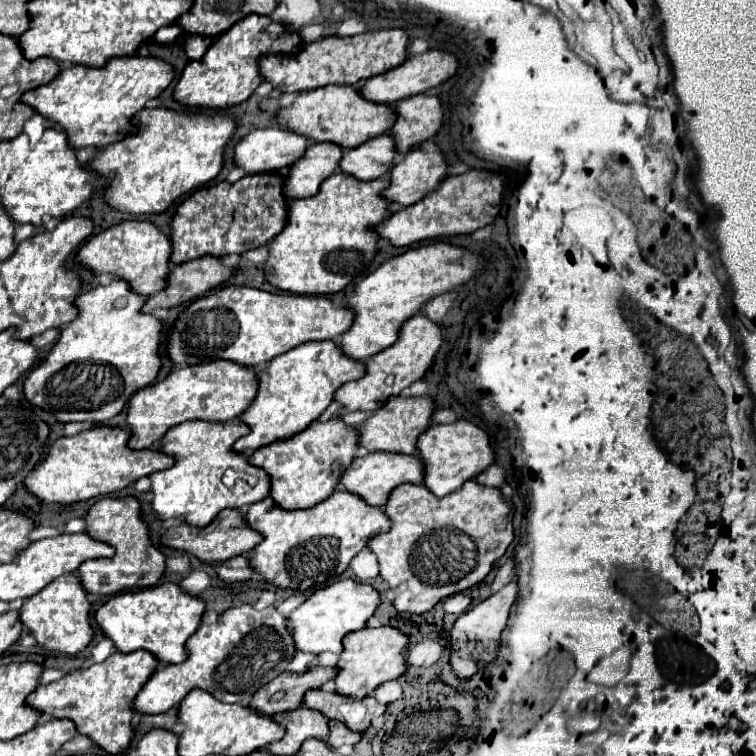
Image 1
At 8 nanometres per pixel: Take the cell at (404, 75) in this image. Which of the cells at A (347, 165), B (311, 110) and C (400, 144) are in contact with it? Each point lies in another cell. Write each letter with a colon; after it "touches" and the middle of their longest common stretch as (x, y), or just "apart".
A: apart
B: touches (369, 99)
C: touches (406, 97)

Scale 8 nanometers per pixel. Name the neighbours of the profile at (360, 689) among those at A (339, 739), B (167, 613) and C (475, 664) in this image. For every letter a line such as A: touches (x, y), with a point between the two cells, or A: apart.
A: apart
B: apart
C: apart

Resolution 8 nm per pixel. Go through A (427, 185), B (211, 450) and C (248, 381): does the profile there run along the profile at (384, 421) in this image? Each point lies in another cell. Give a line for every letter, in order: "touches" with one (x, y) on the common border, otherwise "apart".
A: apart
B: apart
C: apart

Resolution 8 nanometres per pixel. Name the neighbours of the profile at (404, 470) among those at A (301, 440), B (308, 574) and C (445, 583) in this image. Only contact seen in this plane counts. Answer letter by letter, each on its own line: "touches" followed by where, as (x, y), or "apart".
A: touches (345, 469)
B: touches (359, 497)
C: touches (396, 487)

